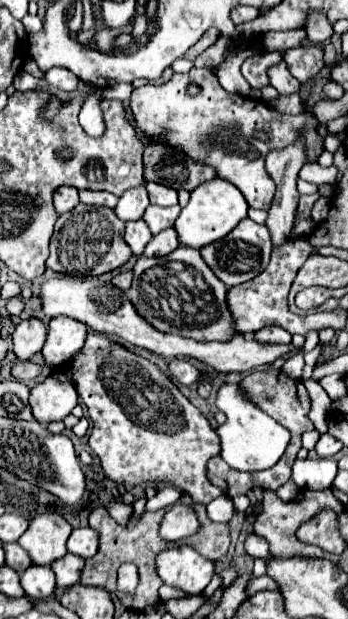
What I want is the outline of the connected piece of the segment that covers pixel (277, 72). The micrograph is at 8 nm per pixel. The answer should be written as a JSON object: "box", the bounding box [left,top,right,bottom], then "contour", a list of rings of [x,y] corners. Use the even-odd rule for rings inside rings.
{"box":[268,61,300,95],"contour":[[[282,61],[276,67],[268,69],[268,77],[270,77],[270,85],[280,93],[280,95],[294,95],[300,93],[300,83],[298,79],[294,79],[290,75],[290,71],[286,69],[286,63]]]}

